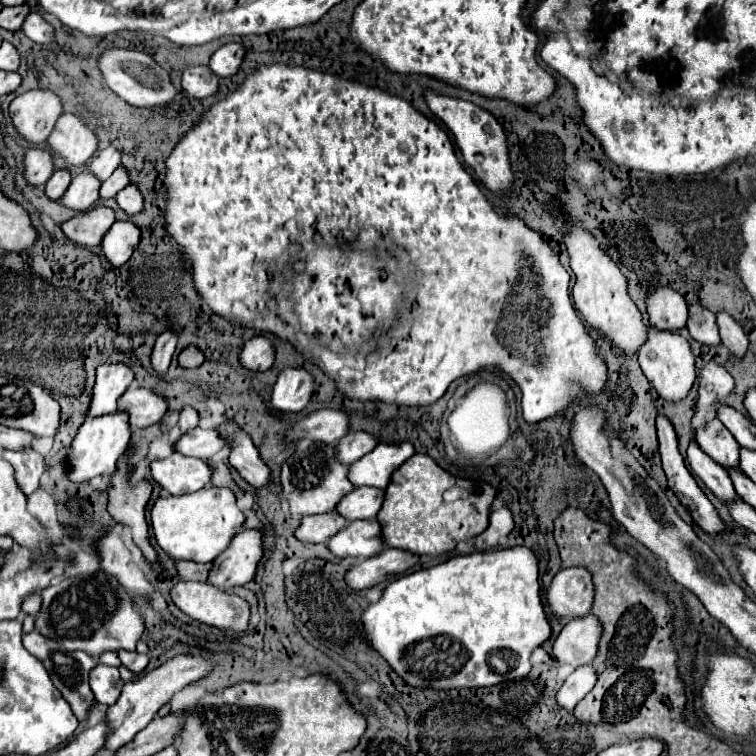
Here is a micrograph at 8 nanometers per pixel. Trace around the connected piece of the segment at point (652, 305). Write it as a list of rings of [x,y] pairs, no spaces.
[[[658,289],[648,297],[650,325],[662,331],[684,329],[688,321],[688,303],[674,289]]]

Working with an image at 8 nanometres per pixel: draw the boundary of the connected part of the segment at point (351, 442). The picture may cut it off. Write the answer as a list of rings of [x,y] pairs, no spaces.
[[[350,431],[338,443],[338,459],[342,463],[354,463],[378,445],[378,439],[366,431]]]

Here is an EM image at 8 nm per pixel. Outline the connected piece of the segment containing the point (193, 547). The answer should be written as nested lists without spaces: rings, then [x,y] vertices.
[[[206,487],[188,495],[164,495],[152,507],[152,531],[156,543],[176,561],[214,561],[230,543],[246,517],[228,487]]]

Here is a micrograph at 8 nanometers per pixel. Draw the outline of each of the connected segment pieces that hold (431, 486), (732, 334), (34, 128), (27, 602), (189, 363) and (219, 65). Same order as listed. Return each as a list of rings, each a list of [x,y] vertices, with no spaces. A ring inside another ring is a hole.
[[[416,453],[396,473],[392,475],[390,485],[386,487],[386,501],[378,513],[378,521],[382,525],[382,535],[386,545],[398,547],[404,551],[412,551],[416,555],[442,555],[456,547],[460,541],[468,541],[476,535],[480,535],[490,521],[490,507],[496,499],[496,489],[488,481],[472,481],[466,477],[458,477],[442,469],[430,455]]]
[[[718,313],[718,327],[720,327],[720,339],[728,347],[728,351],[736,357],[742,359],[748,355],[748,339],[744,335],[744,329],[728,315],[728,313]]]
[[[50,89],[26,91],[10,103],[10,117],[14,121],[14,127],[26,141],[34,145],[46,143],[60,115],[62,101]]]
[[[34,593],[34,595],[30,595],[30,597],[24,599],[24,603],[22,603],[22,611],[24,611],[26,615],[36,615],[36,613],[40,611],[40,605],[42,605],[40,595]]]
[[[194,345],[182,349],[180,355],[178,355],[178,363],[180,363],[182,367],[198,367],[202,361],[204,361],[204,355],[202,355],[202,351],[200,351],[198,347],[194,347]]]
[[[228,43],[210,57],[210,69],[218,77],[230,77],[230,75],[238,73],[238,69],[244,61],[244,55],[246,55],[246,49],[240,43]]]

